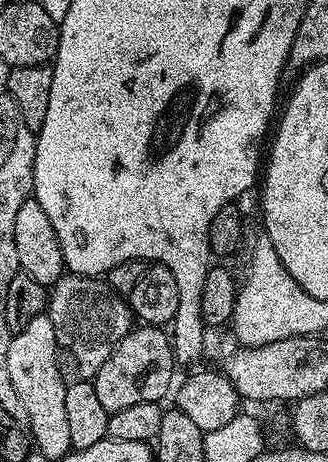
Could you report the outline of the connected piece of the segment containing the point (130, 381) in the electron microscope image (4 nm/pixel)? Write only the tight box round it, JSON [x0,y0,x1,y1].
[94,325,177,413]

